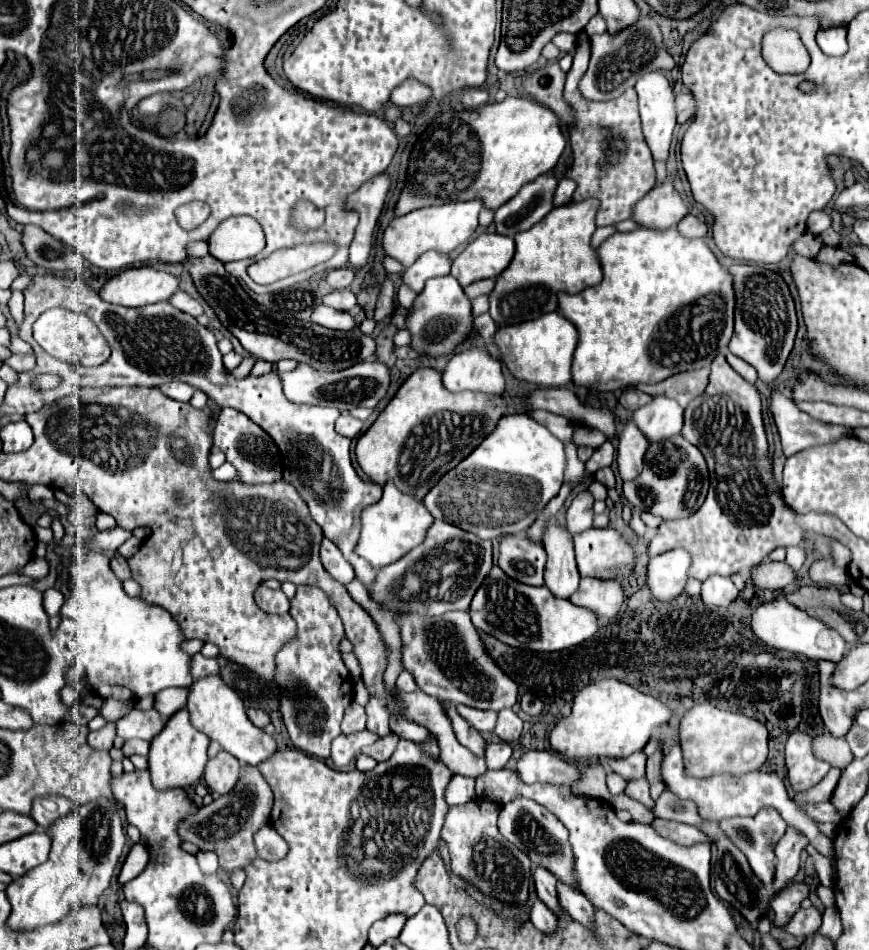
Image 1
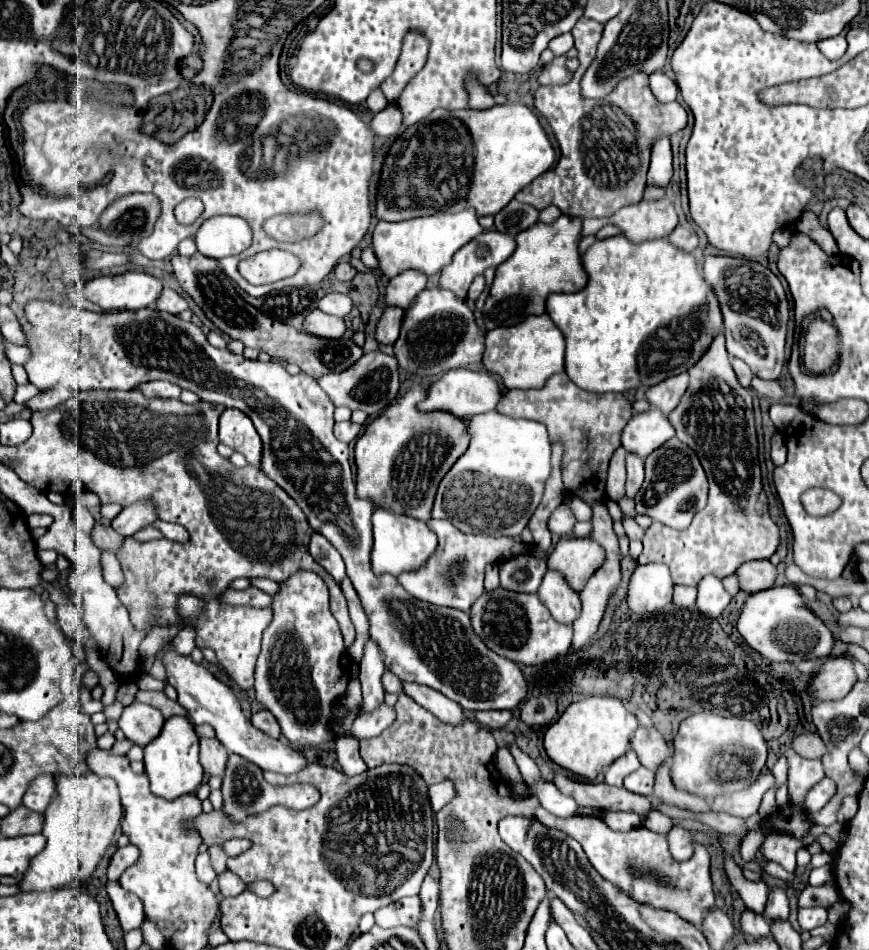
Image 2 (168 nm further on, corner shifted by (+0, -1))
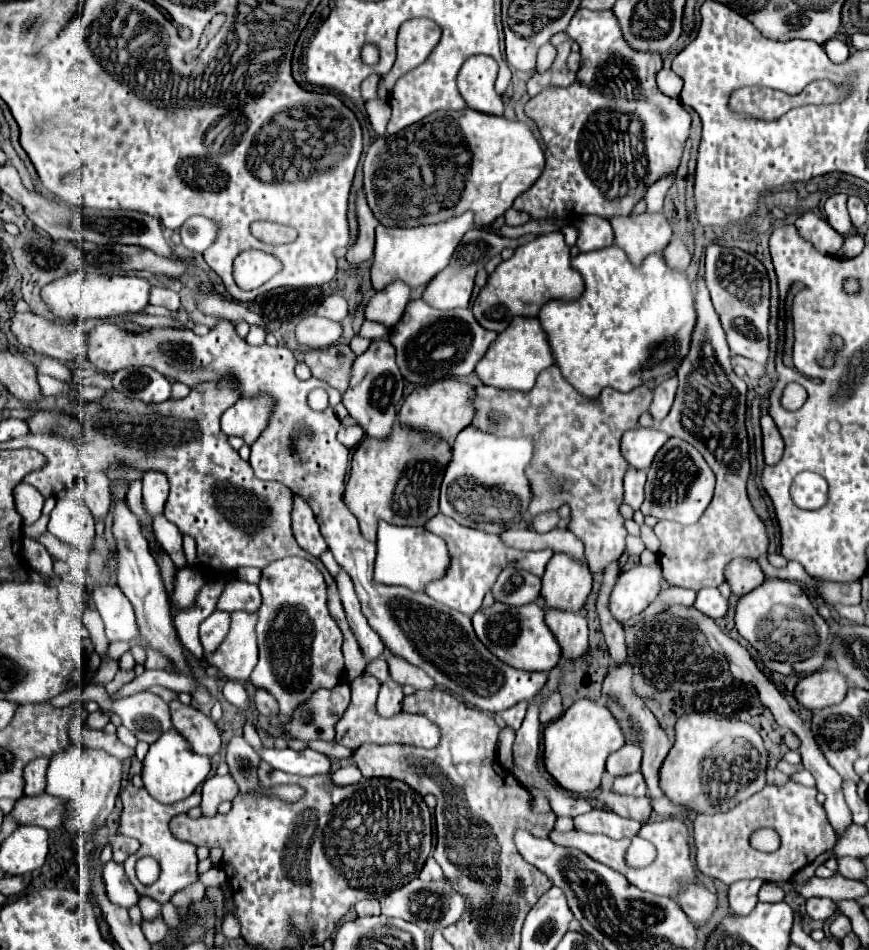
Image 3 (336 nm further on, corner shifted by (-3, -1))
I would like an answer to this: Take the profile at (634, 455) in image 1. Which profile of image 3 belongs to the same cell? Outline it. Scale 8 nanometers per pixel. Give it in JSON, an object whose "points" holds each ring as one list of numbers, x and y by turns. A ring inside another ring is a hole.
{"points":[[629,468,625,474,625,504,633,510,639,510,643,504,643,486,645,486,645,472]]}

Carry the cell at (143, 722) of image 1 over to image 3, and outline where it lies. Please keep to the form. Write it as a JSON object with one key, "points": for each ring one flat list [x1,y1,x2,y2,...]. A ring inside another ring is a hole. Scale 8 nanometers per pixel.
{"points":[[139,692,129,698,113,702,113,712,121,718,139,740,153,744,161,734,171,730,169,706,157,694]]}

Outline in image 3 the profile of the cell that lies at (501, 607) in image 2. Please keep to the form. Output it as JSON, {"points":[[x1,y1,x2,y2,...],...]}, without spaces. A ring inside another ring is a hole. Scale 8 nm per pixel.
{"points":[[495,602,491,608,475,612,471,620,483,646,511,668,525,672,549,672,561,658,561,648,545,624,545,610,537,602,525,606]]}

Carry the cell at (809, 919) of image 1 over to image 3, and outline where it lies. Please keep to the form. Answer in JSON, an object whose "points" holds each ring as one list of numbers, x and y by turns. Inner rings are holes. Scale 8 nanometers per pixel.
{"points":[[809,898,807,900,807,916,813,920,827,920,837,910,837,904,831,898]]}

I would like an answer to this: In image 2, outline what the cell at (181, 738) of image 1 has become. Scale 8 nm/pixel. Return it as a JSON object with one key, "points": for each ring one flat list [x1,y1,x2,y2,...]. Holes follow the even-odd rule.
{"points":[[172,716,164,722,164,728,152,744,144,746,144,766,150,778,152,794,160,798,178,798,182,794,194,792,202,784,204,770,198,762,200,740,194,732,194,726,186,716]]}

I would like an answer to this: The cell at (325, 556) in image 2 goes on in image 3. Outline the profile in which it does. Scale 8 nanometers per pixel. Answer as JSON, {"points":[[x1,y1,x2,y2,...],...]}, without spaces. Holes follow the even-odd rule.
{"points":[[293,494,291,528,293,528,293,536,295,536,297,544,305,552,309,552,313,556,321,556,321,552,327,550,325,538,319,532,319,524,317,524,317,520,313,516,313,510,299,494]]}

